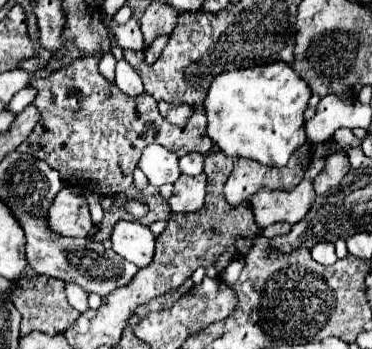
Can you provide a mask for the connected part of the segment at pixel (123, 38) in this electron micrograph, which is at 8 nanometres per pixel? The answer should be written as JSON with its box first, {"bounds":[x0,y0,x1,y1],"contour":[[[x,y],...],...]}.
{"bounds":[112,19,144,49],"contour":[[[112,19],[112,29],[114,29],[114,37],[118,41],[118,45],[122,49],[142,49],[144,39],[142,39],[142,31],[136,19],[130,19],[126,25],[119,25]]]}

